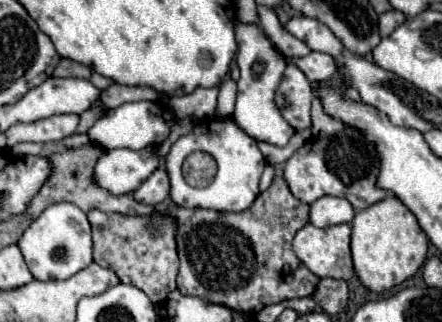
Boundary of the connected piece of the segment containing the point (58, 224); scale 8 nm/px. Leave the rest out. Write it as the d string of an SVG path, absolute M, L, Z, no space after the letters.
M67 202L49 206L47 210L43 210L43 214L35 218L35 222L23 232L17 244L25 256L25 262L31 274L37 280L51 280L51 278L65 280L93 262L89 220L83 210Z

